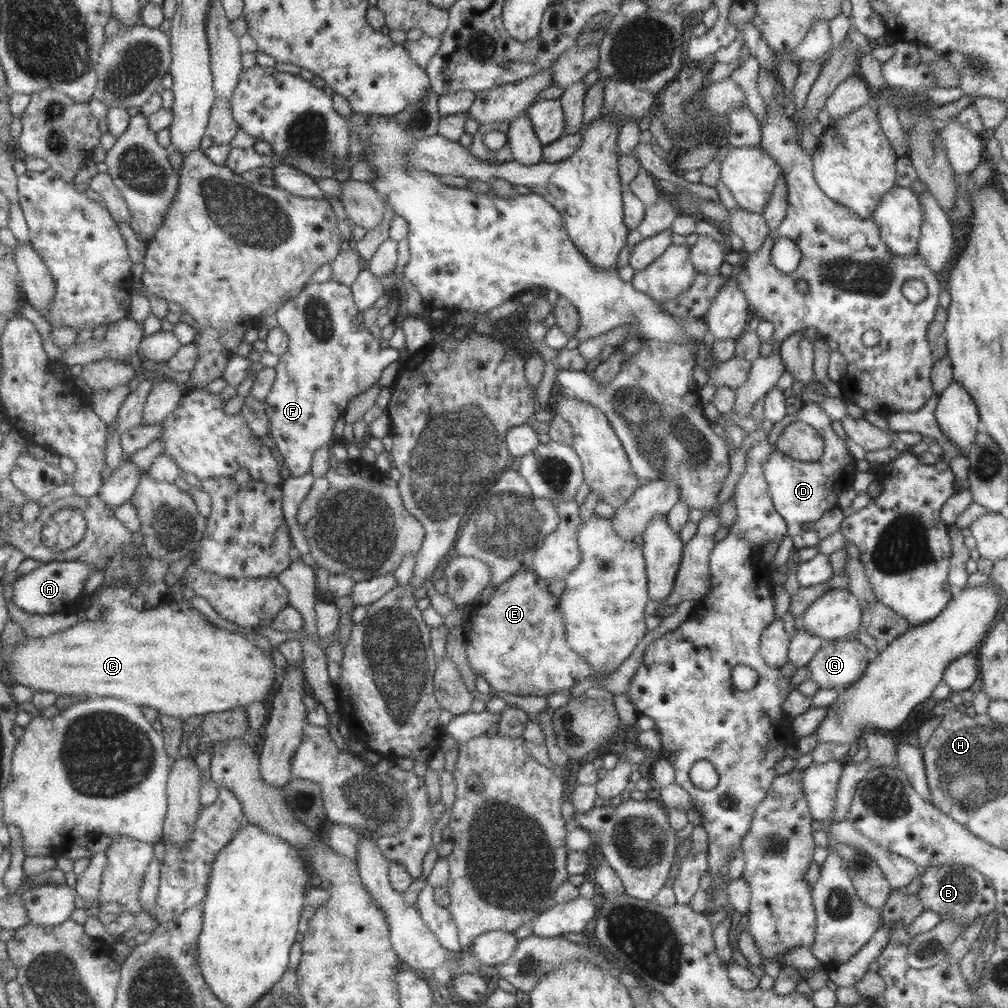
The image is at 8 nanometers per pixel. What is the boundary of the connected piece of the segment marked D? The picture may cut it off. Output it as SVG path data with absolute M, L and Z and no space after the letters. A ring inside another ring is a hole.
M802 403L796 414L786 414L781 420L774 423L772 429L766 434L772 451L767 461L761 465L766 480L769 496L771 497L775 512L782 516L786 524L786 534L791 537L794 548L815 547L820 541L817 531L812 525L819 517L831 507L836 506L839 492L852 488L852 480L856 474L856 460L845 448L843 439L835 435L829 425L829 415L821 410L817 403ZM791 422L805 422L814 428L823 441L823 454L816 462L800 462L781 454L774 444L783 432L783 428Z

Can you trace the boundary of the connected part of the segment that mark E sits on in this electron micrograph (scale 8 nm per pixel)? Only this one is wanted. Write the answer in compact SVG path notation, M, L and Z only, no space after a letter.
M533 569L523 570L518 572L508 582L501 584L495 588L491 601L480 607L480 611L462 622L462 627L465 631L466 641L468 644L467 656L470 662L470 667L489 684L491 691L494 692L509 692L519 696L543 696L547 697L549 694L555 694L555 692L561 692L561 690L571 690L575 688L579 682L591 678L588 676L597 675L594 668L578 653L569 643L568 634L566 633L566 624L564 616L559 614L559 598L551 592L549 588L549 581L545 578L541 578Z

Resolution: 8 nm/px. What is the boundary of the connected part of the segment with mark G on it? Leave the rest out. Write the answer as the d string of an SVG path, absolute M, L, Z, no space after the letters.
M844 639L836 643L826 641L806 664L807 679L816 682L818 688L834 688L838 693L841 693L862 675L872 655L857 639L853 641Z

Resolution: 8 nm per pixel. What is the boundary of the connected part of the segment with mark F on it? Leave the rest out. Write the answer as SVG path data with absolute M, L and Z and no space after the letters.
M331 279L325 283L309 283L275 312L279 327L289 336L290 346L276 367L276 382L264 406L270 422L268 435L275 440L291 478L312 473L315 452L328 444L334 445L336 424L346 413L351 399L373 388L387 366L401 362L400 350L383 348L381 341L357 320L360 311L352 286Z

